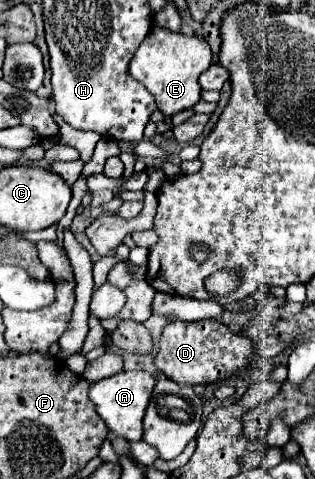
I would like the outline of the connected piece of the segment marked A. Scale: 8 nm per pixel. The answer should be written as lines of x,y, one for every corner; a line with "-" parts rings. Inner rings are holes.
141,370
119,372
111,378
91,384
89,398
93,400
97,414
105,420
107,428
111,432
115,432
117,436
133,442
133,440
141,440
141,436
143,436
143,416
145,416
145,410
147,410
147,404
149,404
155,384
157,384
155,376
151,376
147,372
141,372

